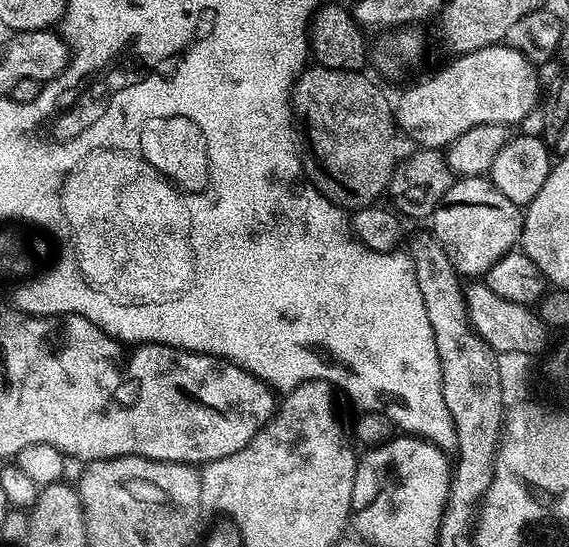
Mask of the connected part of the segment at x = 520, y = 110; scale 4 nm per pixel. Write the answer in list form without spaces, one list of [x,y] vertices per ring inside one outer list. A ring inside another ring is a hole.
[[[500,42],[454,57],[452,64],[407,88],[393,104],[400,133],[416,140],[419,148],[446,149],[465,130],[482,124],[519,124],[541,100],[536,65],[516,48]]]

